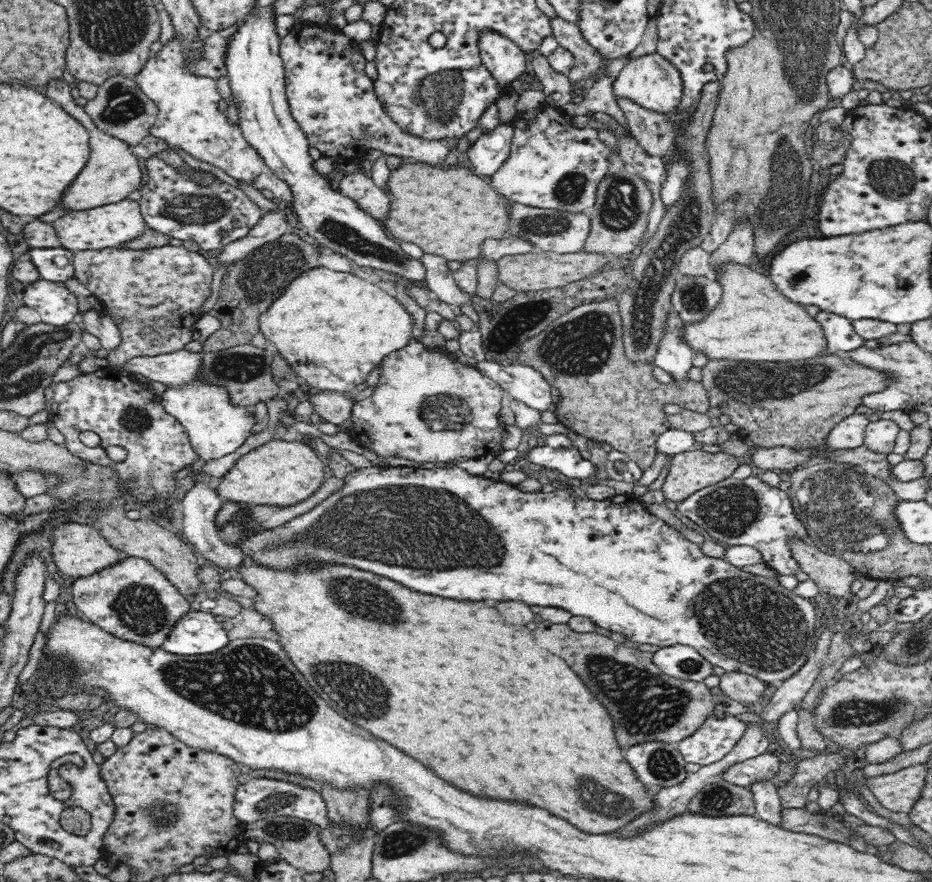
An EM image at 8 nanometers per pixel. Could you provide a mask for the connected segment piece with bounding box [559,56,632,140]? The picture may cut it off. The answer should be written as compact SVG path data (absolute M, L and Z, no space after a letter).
M621 57L608 62L602 75L597 79L593 86L587 90L587 94L583 101L578 104L569 102L563 104L559 109L570 117L578 114L586 116L592 112L602 112L612 117L619 126L625 130L626 138L632 139L629 123L622 109L620 108L616 97L613 94L612 83L616 79L618 73L626 63L629 57Z

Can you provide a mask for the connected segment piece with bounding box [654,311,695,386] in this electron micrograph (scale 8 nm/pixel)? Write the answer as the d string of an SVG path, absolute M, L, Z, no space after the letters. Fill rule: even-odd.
M673 311L668 317L668 331L666 337L658 346L654 366L666 370L674 383L680 386L680 383L684 382L684 380L689 380L688 374L690 374L693 367L692 362L695 352L688 348L688 345L680 337L682 324L684 324L682 319Z

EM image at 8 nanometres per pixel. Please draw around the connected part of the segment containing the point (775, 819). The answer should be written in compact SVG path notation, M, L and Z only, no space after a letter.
M772 780L754 782L747 789L754 797L756 816L770 824L778 825L782 805L780 805L777 786L772 783Z

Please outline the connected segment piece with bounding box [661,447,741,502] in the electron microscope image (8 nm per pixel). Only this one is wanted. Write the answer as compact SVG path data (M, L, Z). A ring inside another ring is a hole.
M698 447L679 452L668 462L668 475L661 490L668 500L680 502L705 486L730 477L740 465L736 457L722 452L712 454Z

